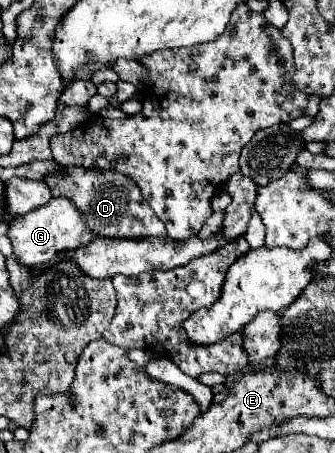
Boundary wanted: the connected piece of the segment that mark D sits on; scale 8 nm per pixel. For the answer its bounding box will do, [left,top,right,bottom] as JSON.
[44,167,166,239]

